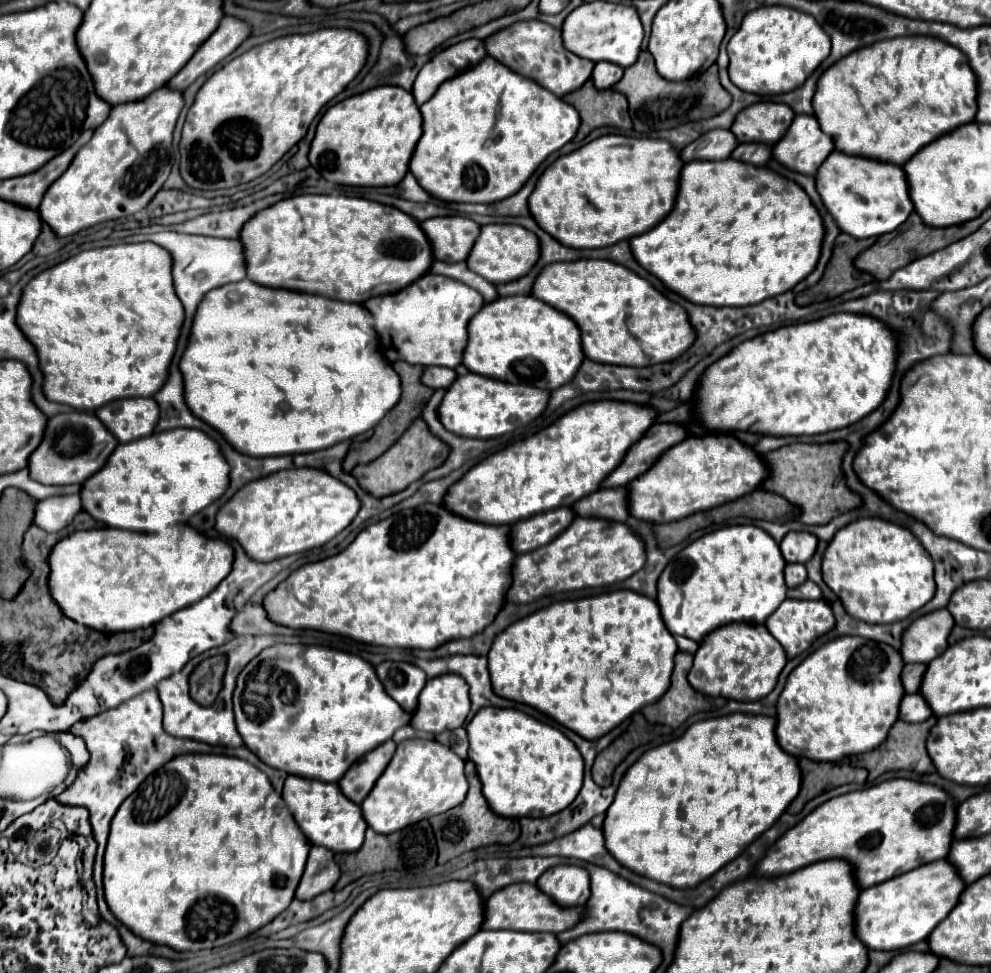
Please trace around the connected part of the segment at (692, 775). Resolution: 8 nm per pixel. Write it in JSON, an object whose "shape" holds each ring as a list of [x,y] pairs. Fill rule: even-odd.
{"shape":[[[729,714],[729,716],[723,716],[723,718],[709,718],[709,720],[701,720],[693,726],[689,726],[687,732],[679,740],[673,740],[673,742],[667,742],[663,746],[647,750],[625,772],[625,776],[619,784],[619,790],[615,794],[615,800],[613,800],[611,808],[607,810],[607,818],[605,818],[605,824],[603,824],[607,850],[611,850],[611,854],[619,862],[623,862],[623,866],[627,866],[629,870],[635,870],[637,874],[643,874],[645,878],[663,882],[663,884],[673,886],[673,888],[693,888],[699,882],[711,878],[719,868],[723,868],[733,858],[737,858],[755,838],[759,838],[765,830],[769,830],[775,824],[775,820],[787,810],[787,806],[799,794],[799,788],[801,788],[799,760],[781,750],[777,736],[775,736],[775,724],[777,724],[775,718],[761,716],[761,714]]]}

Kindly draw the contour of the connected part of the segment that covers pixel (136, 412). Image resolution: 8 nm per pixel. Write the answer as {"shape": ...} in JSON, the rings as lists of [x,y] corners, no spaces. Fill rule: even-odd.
{"shape":[[[125,398],[101,406],[97,418],[119,442],[131,442],[153,432],[159,420],[159,404],[155,398]]]}

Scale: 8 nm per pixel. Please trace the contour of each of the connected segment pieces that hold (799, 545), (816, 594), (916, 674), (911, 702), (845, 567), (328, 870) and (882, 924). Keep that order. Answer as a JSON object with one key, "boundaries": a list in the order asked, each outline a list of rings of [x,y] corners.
{"boundaries":[[[[789,532],[781,540],[779,548],[781,548],[781,554],[783,554],[785,562],[805,564],[817,548],[817,538],[809,532]]],[[[807,580],[807,582],[803,582],[803,586],[787,590],[787,598],[795,598],[795,600],[819,600],[821,598],[821,590],[819,590],[819,586],[815,582]]],[[[905,664],[901,674],[905,692],[919,692],[919,682],[923,680],[925,670],[927,670],[927,664]]],[[[905,694],[905,698],[901,700],[901,712],[899,718],[905,722],[925,722],[927,718],[931,718],[931,708],[927,706],[927,702],[923,702],[921,694]]],[[[861,518],[835,532],[823,554],[823,582],[839,596],[843,608],[869,624],[905,620],[935,594],[933,562],[911,530],[879,518]]],[[[311,846],[303,878],[297,886],[295,898],[313,900],[315,896],[331,890],[339,880],[341,872],[333,860],[333,852],[321,846]]],[[[947,860],[923,864],[907,874],[891,878],[891,882],[871,886],[871,890],[861,890],[855,908],[857,936],[869,950],[901,950],[917,944],[947,918],[947,914],[957,906],[963,890],[965,882],[961,874]]]]}

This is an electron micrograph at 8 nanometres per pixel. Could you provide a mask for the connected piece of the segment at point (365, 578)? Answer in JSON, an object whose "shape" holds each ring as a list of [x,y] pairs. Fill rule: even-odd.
{"shape":[[[421,504],[417,508],[401,510],[395,516],[389,516],[385,520],[369,524],[337,556],[321,560],[321,562],[315,562],[315,564],[305,564],[299,570],[291,572],[291,576],[285,578],[275,590],[271,590],[269,594],[265,594],[263,608],[267,610],[267,618],[271,618],[271,622],[279,622],[279,626],[287,626],[287,628],[303,628],[303,630],[309,628],[309,630],[319,630],[319,632],[327,632],[327,634],[339,634],[339,636],[347,636],[347,638],[363,642],[363,644],[385,646],[385,648],[421,648],[421,650],[433,650],[435,646],[441,646],[443,642],[449,642],[451,638],[471,638],[471,636],[479,634],[483,628],[487,628],[493,622],[493,618],[503,608],[505,592],[511,586],[513,558],[515,558],[515,554],[509,548],[509,526],[477,524],[477,522],[471,522],[471,520],[465,520],[461,516],[451,514],[441,504]]]}

